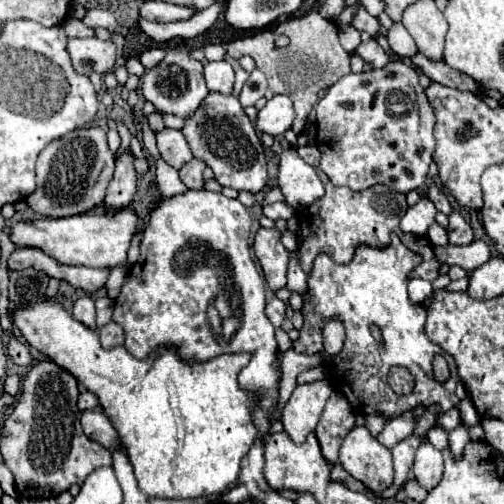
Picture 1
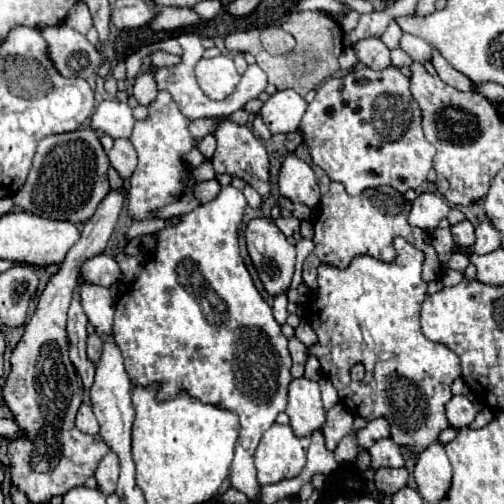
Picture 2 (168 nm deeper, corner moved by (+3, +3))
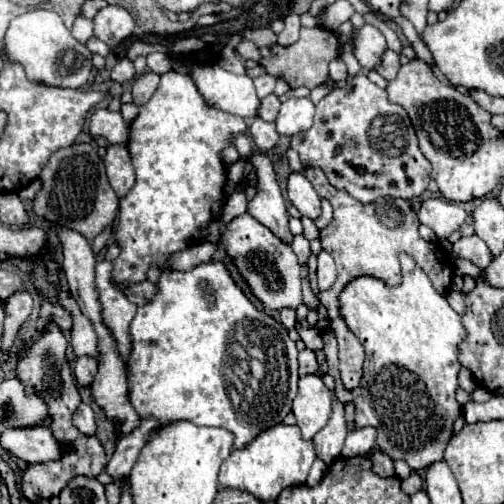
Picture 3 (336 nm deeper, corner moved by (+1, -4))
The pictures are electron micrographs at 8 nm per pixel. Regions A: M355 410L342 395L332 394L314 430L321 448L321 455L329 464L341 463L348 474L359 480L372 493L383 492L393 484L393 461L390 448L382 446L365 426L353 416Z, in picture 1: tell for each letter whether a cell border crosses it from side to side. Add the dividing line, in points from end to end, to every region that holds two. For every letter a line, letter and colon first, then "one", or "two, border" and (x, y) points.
A: two, border (357, 422), (344, 436), (340, 444), (338, 462)

